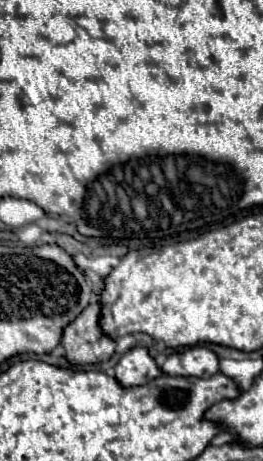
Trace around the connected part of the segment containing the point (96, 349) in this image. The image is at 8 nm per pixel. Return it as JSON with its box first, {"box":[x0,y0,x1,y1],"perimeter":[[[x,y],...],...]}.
{"box":[62,297,116,365],"perimeter":[[[92,297],[90,305],[62,335],[62,345],[66,347],[66,359],[74,365],[102,363],[114,355],[116,341],[100,329],[102,303]]]}

